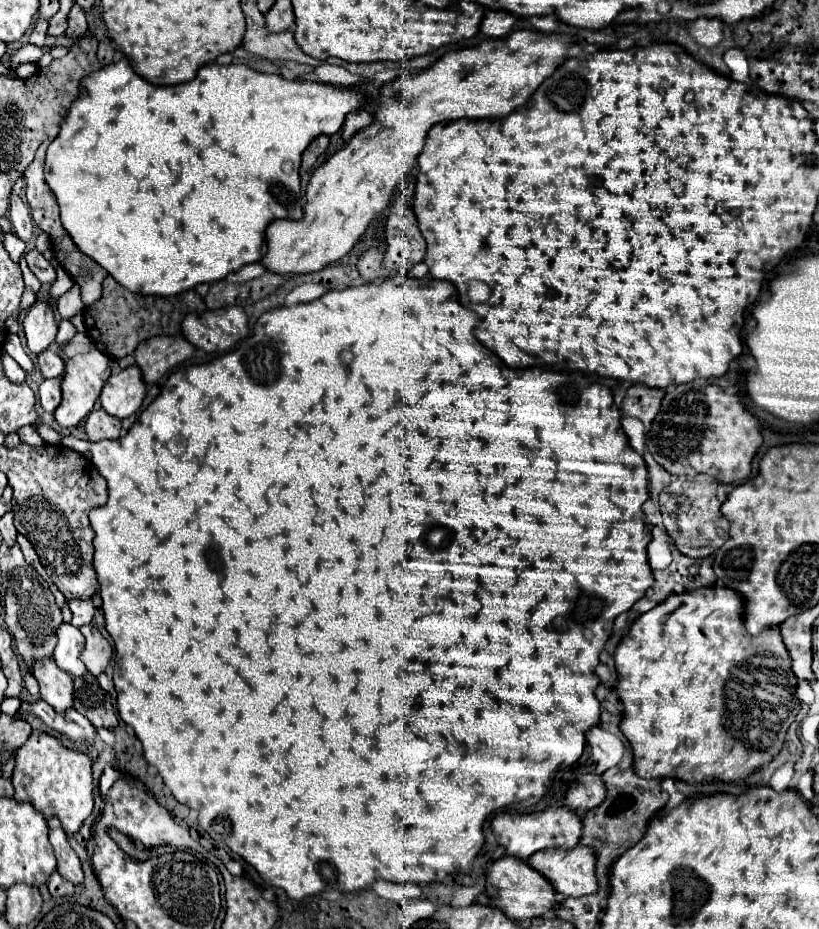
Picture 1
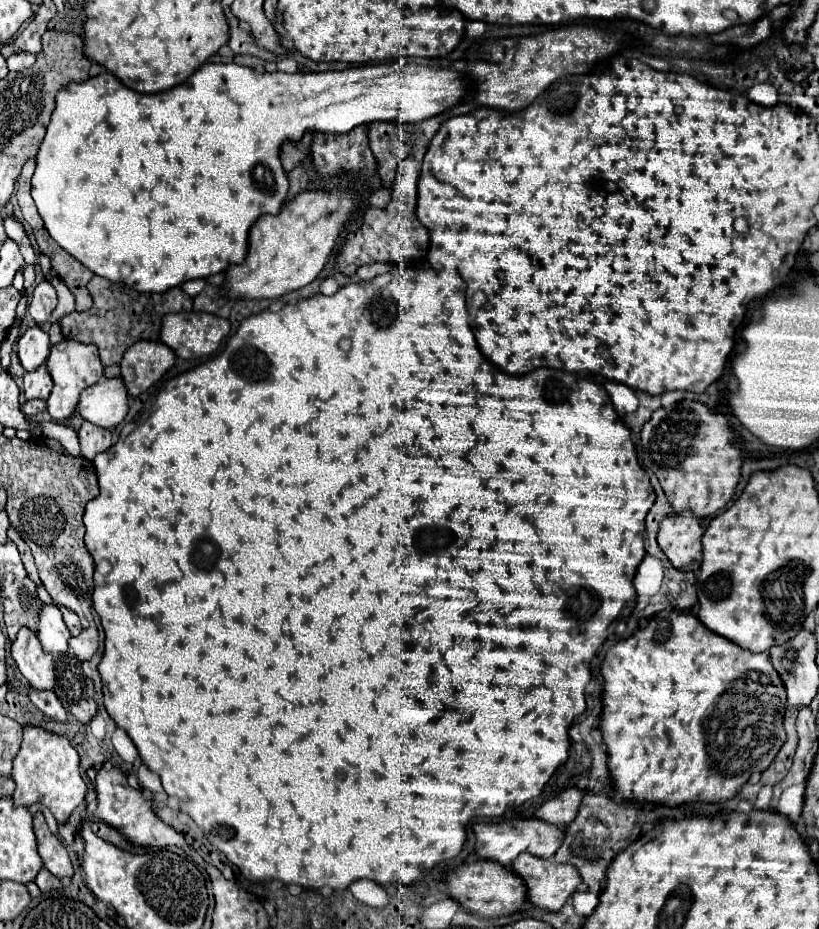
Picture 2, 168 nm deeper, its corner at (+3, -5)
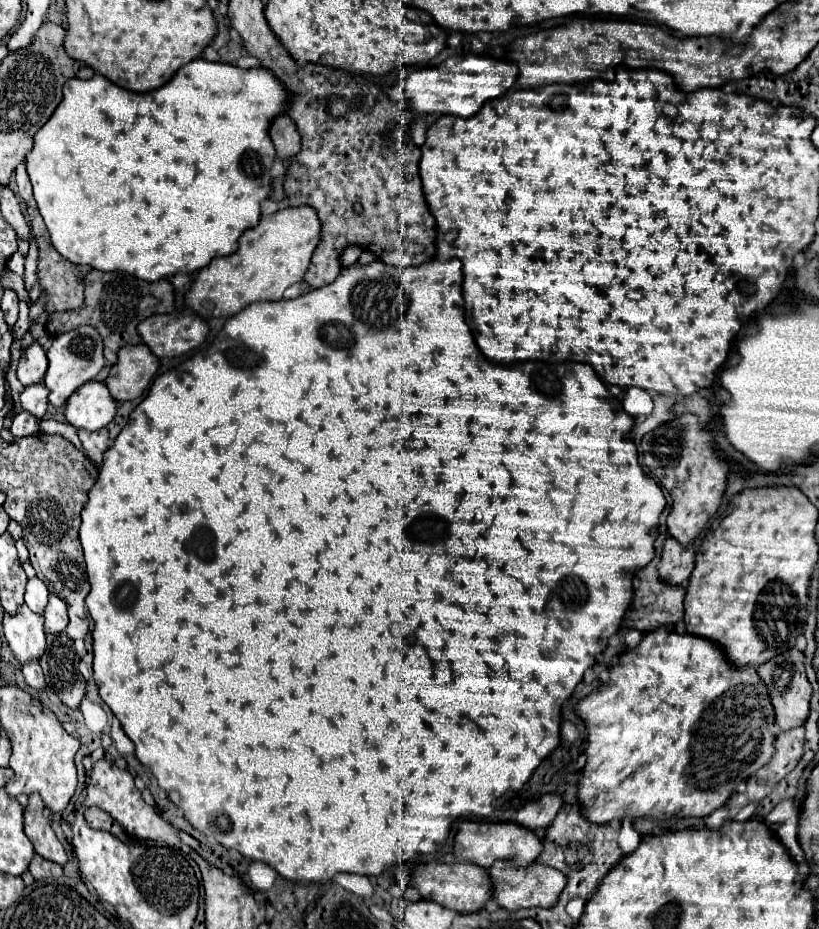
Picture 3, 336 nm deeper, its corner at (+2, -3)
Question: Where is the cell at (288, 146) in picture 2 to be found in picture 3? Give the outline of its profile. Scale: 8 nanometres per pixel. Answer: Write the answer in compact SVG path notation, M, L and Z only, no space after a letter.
M280 115L274 119L270 127L270 137L274 141L274 147L280 159L290 159L300 151L302 137L288 115Z

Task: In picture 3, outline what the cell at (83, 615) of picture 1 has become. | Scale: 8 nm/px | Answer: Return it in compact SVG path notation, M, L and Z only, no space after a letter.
M50 595L50 603L44 613L46 633L62 633L66 629L66 603L58 595Z

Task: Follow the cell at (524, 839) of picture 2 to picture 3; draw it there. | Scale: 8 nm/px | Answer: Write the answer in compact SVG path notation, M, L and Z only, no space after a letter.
M462 821L454 839L456 857L480 867L490 867L498 859L514 859L518 865L530 865L542 853L542 837L518 823L486 823L486 821Z

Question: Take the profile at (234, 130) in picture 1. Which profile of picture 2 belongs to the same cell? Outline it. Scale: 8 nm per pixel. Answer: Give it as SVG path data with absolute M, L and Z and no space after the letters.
M205 63L185 83L153 95L135 93L123 87L123 83L115 79L111 73L103 71L97 77L87 79L83 83L69 83L65 89L57 93L57 107L51 115L51 123L37 153L37 167L31 179L31 197L35 199L35 205L49 235L95 275L105 277L109 281L121 281L127 285L137 283L137 291L141 293L163 293L189 279L205 279L209 275L223 273L225 267L241 263L241 259L245 259L249 227L261 215L279 213L281 205L285 203L289 181L279 161L279 147L285 139L301 139L305 131L349 133L353 127L373 121L419 123L451 111L469 93L471 93L471 79L463 71L451 67L415 65L415 63L367 64L345 71L325 71L325 73L279 73L279 71L259 73L255 69L241 67L235 63Z

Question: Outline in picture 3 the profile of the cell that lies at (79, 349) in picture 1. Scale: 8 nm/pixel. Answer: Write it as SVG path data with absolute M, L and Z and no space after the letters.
M78 327L70 333L58 335L48 349L48 371L44 377L46 387L50 389L48 401L56 407L62 409L68 401L68 397L84 383L94 379L104 367L104 355L102 355L102 337L94 327Z

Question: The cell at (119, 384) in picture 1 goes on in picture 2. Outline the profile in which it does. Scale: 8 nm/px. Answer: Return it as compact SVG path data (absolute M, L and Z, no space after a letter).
M103 379L81 391L77 411L79 415L103 429L119 425L127 415L127 391L121 379Z

